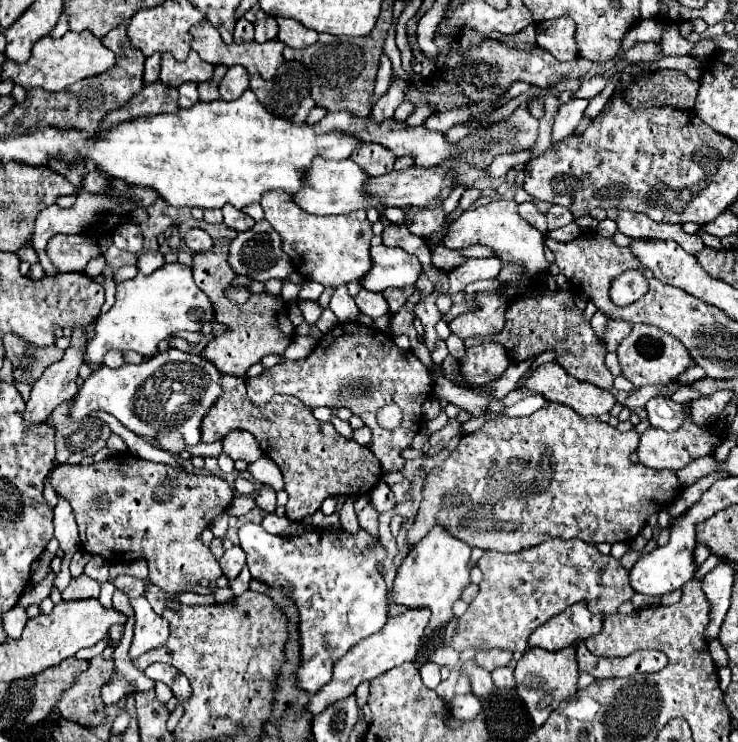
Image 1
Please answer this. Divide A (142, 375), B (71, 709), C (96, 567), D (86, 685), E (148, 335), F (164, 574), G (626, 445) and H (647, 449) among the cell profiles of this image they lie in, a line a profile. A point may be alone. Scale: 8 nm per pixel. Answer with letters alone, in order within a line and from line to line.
A
B D
C
E
F
G
H

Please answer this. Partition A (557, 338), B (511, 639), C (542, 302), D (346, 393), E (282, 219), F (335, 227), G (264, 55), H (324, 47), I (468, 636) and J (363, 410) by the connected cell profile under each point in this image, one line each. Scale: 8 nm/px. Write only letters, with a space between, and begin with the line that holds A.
A C
B I
D J
E F
G
H

